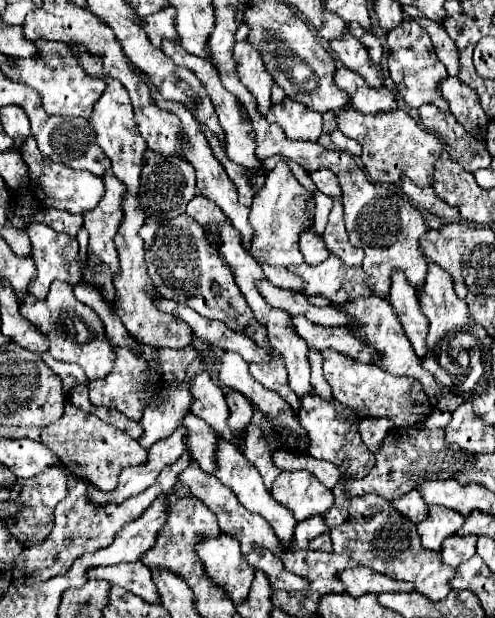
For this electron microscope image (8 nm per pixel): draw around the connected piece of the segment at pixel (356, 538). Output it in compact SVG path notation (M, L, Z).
M358 496L350 498L350 514L342 526L330 530L334 552L346 554L350 560L360 566L382 572L394 580L412 582L414 590L428 600L442 600L450 592L450 578L456 574L450 566L440 566L440 554L424 550L420 546L420 536L412 522L406 522L404 516L396 514L394 506L380 496Z

